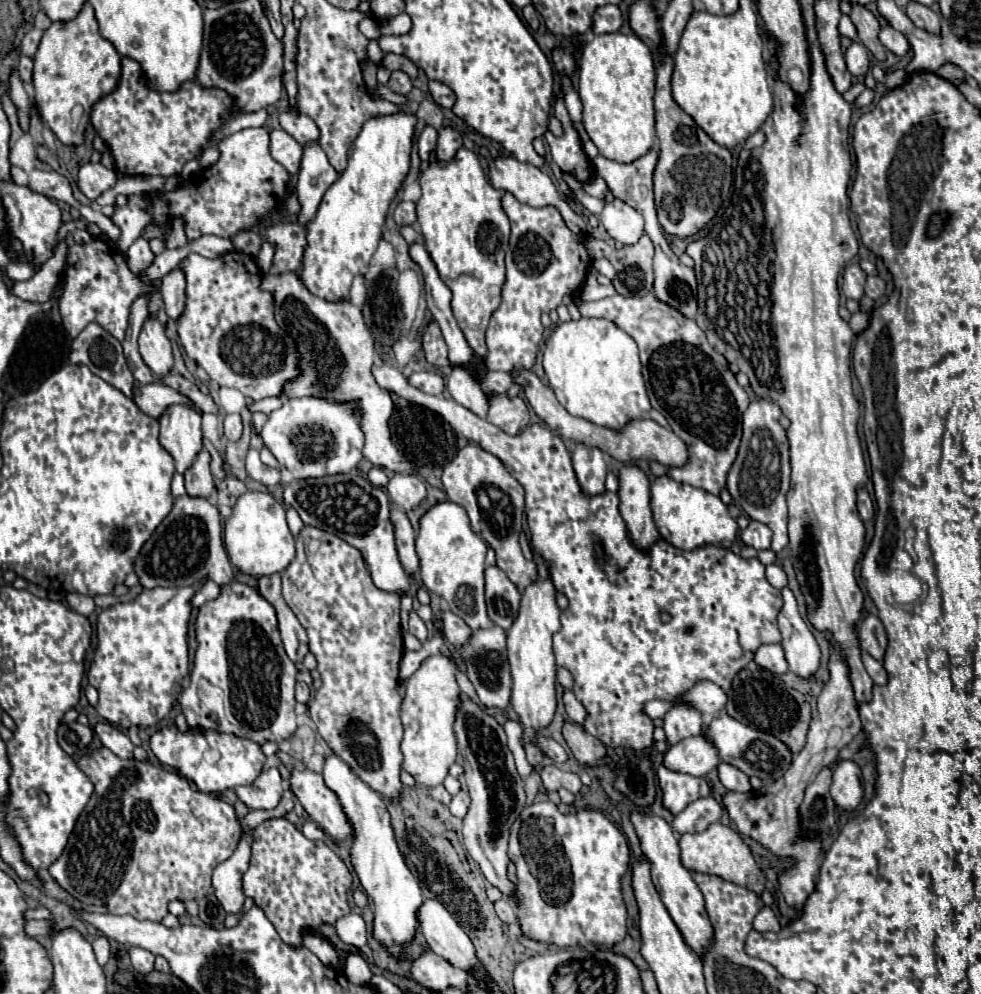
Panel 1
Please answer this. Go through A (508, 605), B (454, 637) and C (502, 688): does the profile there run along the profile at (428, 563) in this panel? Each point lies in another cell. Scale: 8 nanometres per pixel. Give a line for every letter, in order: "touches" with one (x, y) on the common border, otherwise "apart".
A: touches (484, 598)
B: touches (461, 618)
C: touches (484, 628)

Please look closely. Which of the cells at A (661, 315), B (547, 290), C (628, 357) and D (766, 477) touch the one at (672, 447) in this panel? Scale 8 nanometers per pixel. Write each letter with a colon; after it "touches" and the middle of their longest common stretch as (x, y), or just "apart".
A: touches (685, 444)
B: touches (522, 370)
C: touches (586, 418)
D: apart

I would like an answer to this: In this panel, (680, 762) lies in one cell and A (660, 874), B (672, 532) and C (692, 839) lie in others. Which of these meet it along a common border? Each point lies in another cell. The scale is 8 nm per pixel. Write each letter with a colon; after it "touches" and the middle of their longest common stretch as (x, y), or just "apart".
A: apart
B: apart
C: apart

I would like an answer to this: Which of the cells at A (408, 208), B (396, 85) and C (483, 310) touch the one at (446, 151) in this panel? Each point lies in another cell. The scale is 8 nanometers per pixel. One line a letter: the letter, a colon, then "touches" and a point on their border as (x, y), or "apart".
A: apart
B: apart
C: touches (451, 159)

